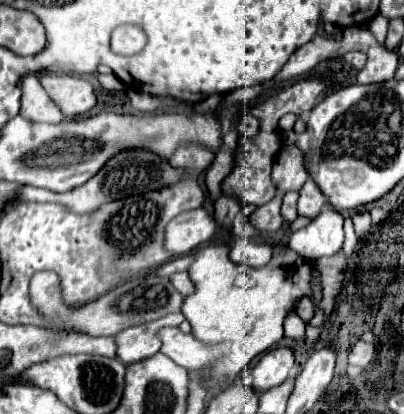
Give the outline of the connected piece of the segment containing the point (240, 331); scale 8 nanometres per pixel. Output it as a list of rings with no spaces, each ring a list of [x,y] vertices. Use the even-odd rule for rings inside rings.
[[[285,244],[273,248],[273,258],[263,268],[247,268],[233,264],[229,260],[227,250],[219,246],[205,246],[197,250],[195,256],[197,258],[189,268],[189,276],[197,292],[185,298],[183,316],[191,322],[195,338],[211,344],[219,344],[225,340],[233,342],[231,356],[213,362],[213,366],[209,368],[211,376],[223,374],[227,378],[235,378],[255,356],[279,344],[287,312],[297,310],[301,298],[313,298],[313,278],[319,278],[321,282],[321,300],[317,302],[317,306],[321,308],[325,318],[329,318],[339,294],[343,292],[347,272],[347,260],[343,252],[333,254],[329,258],[317,258],[311,262],[295,254]],[[237,276],[239,284],[235,284]]]

